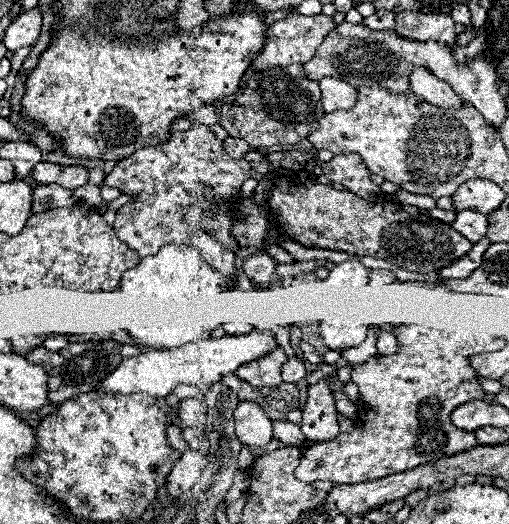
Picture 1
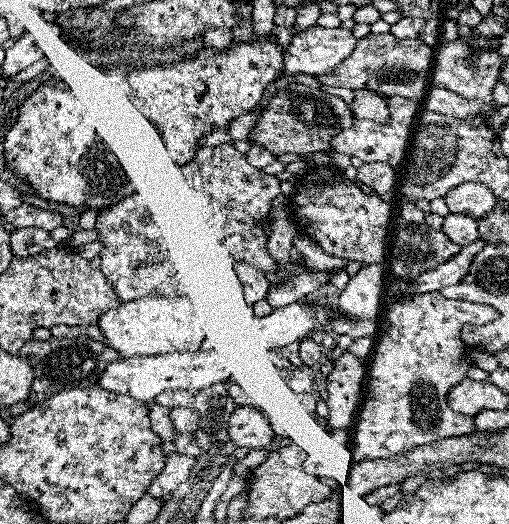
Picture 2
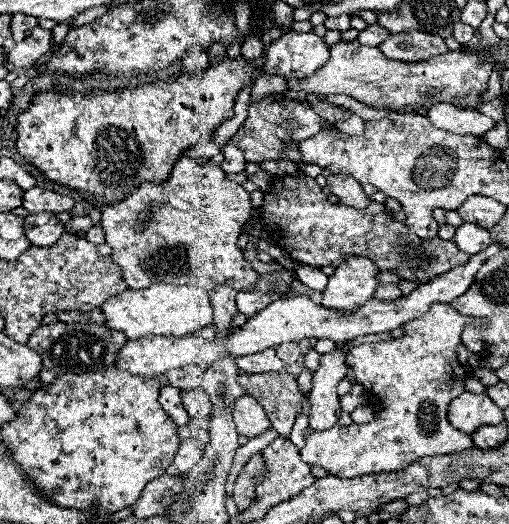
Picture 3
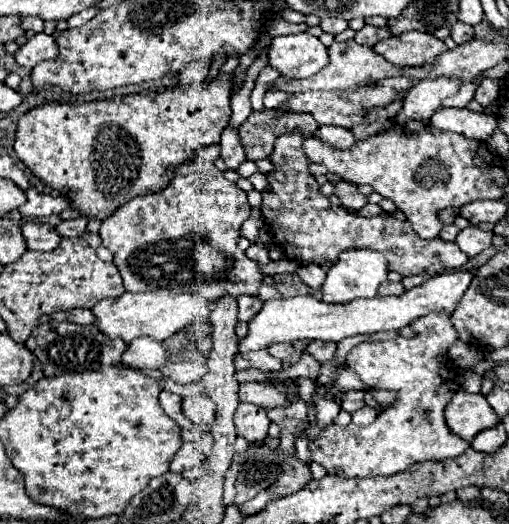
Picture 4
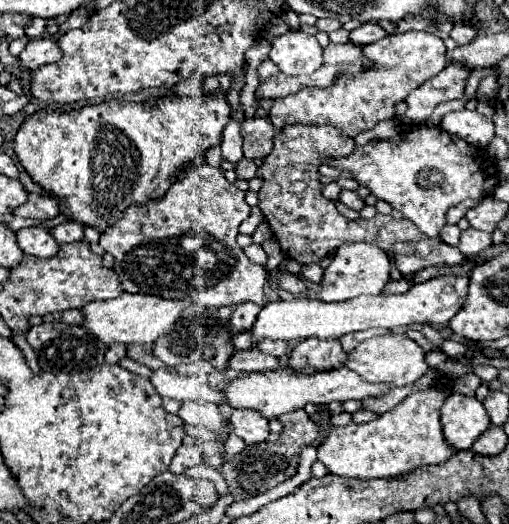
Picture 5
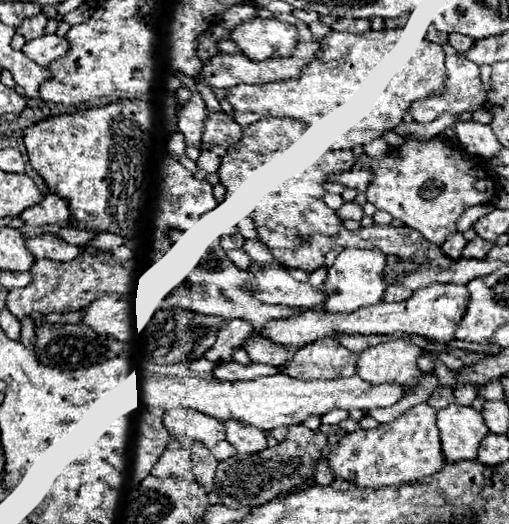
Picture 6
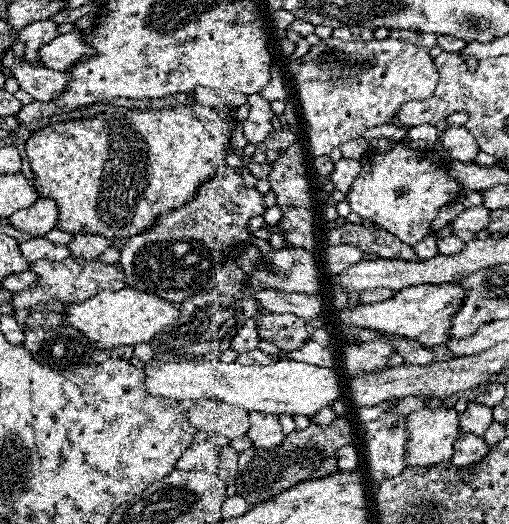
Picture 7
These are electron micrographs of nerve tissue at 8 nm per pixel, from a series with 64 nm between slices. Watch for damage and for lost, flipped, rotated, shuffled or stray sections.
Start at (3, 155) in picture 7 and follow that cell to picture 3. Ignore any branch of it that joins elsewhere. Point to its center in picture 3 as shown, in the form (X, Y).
(8, 169)

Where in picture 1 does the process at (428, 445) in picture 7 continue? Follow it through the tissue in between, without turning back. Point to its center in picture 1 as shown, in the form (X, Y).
(471, 416)

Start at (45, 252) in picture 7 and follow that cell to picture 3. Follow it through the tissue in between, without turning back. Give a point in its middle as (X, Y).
(43, 229)

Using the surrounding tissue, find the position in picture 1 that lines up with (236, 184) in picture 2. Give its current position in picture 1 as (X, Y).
(210, 167)

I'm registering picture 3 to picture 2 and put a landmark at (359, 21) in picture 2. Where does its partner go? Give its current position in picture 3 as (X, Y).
(334, 25)

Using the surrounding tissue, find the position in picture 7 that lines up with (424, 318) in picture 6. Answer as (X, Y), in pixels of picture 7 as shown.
(407, 316)

